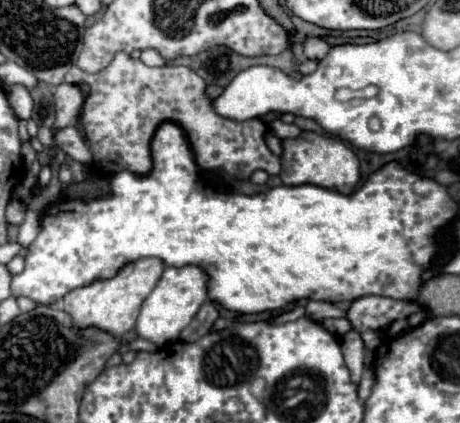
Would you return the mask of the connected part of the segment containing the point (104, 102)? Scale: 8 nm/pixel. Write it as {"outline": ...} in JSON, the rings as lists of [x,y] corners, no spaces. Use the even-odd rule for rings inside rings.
{"outline":[[[118,52],[110,66],[98,74],[88,74],[80,68],[70,68],[68,74],[80,74],[76,84],[90,86],[82,108],[82,126],[102,174],[122,170],[148,174],[152,170],[150,140],[162,122],[176,122],[186,136],[196,138],[196,164],[202,170],[224,168],[236,178],[250,178],[256,170],[266,170],[268,174],[280,172],[280,158],[270,152],[264,140],[268,124],[260,118],[236,122],[216,114],[206,94],[206,82],[188,66],[166,64],[150,68],[126,52]]]}

